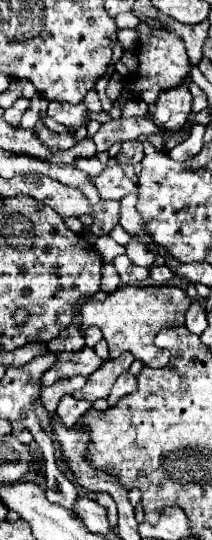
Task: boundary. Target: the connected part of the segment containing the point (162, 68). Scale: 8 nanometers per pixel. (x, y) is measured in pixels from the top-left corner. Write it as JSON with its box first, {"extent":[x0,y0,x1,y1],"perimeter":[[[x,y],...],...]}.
{"extent":[126,23,190,105],"perimeter":[[[140,23],[136,27],[136,31],[138,31],[136,53],[138,61],[140,61],[138,63],[140,67],[136,69],[134,77],[128,77],[126,89],[132,95],[136,95],[138,99],[142,99],[144,103],[152,105],[162,91],[168,91],[168,89],[176,87],[182,79],[188,77],[188,73],[190,73],[190,61],[188,61],[186,47],[184,47],[182,39],[176,37],[174,33],[164,31],[164,29],[152,29],[146,23]]]}

